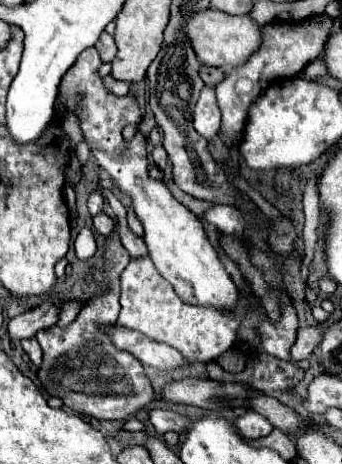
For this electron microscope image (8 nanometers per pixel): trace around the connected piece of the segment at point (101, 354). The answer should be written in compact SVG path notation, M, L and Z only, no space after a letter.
M114 231L106 247L106 281L110 289L86 303L68 327L52 327L36 333L36 339L44 353L38 367L38 379L42 387L50 395L60 397L72 411L96 419L126 419L154 399L154 389L150 385L150 379L144 375L142 363L132 353L116 349L110 335L102 331L102 327L106 325L104 321L118 319L118 275L128 263L130 255L122 247L120 237Z

